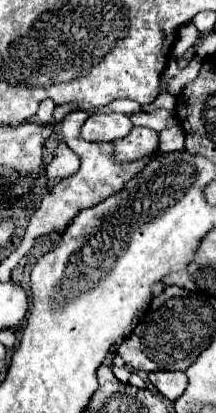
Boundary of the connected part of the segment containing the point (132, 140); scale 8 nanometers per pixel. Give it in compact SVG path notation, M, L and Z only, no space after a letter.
M136 127L132 129L132 133L126 139L118 139L112 141L114 145L114 161L118 163L128 163L128 161L138 161L144 155L152 155L158 151L160 145L160 137L156 131L146 129L146 127Z

